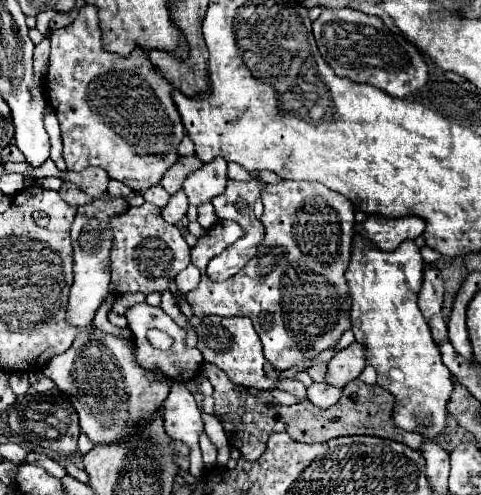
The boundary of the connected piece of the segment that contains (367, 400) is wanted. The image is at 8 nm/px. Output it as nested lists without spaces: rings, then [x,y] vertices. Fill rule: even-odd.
[[[205,364],[205,374],[215,388],[215,418],[223,424],[229,442],[239,448],[241,456],[247,460],[257,460],[265,452],[265,444],[271,434],[287,432],[297,442],[327,442],[339,436],[353,436],[353,434],[367,434],[377,438],[395,440],[407,444],[409,448],[419,448],[423,442],[421,434],[403,432],[393,426],[391,420],[395,399],[393,395],[380,386],[367,385],[361,380],[353,380],[343,388],[339,402],[327,410],[313,406],[309,400],[301,400],[293,406],[281,406],[269,392],[259,392],[257,396],[249,394],[247,388],[233,384],[219,368]]]

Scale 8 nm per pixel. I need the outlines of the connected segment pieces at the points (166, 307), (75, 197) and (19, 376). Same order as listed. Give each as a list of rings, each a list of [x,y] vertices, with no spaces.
[[[169,290],[162,292],[160,307],[169,315],[181,328],[185,330],[193,330],[189,324],[187,324],[187,318],[181,313],[175,298]]]
[[[65,182],[65,186],[59,190],[59,194],[61,194],[61,198],[63,198],[69,206],[75,206],[75,208],[85,206],[87,202],[93,202],[91,196],[83,194],[83,192],[81,192],[79,188],[75,188],[71,182]]]
[[[13,372],[11,374],[11,388],[17,396],[23,396],[27,390],[29,390],[29,378],[27,378],[27,372]]]

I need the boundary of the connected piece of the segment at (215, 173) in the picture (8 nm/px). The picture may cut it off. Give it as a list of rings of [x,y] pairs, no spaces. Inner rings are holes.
[[[215,158],[209,164],[203,164],[199,170],[189,174],[183,182],[183,190],[189,198],[189,204],[211,202],[217,194],[225,190],[227,184],[227,160]]]

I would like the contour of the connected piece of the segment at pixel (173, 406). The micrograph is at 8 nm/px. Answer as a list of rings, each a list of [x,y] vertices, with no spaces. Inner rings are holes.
[[[173,382],[163,408],[163,424],[167,434],[175,440],[185,442],[191,448],[189,472],[199,478],[203,472],[203,460],[199,450],[199,434],[203,432],[203,422],[193,394],[185,388],[185,384]]]

